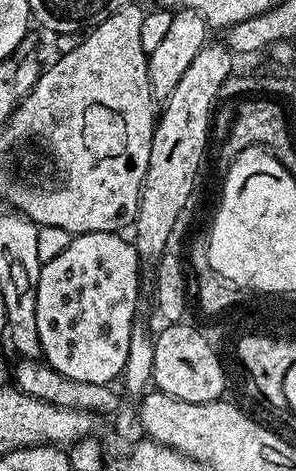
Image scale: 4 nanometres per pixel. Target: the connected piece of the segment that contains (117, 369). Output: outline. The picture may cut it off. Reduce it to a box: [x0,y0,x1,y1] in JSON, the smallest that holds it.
[37,232,141,385]

